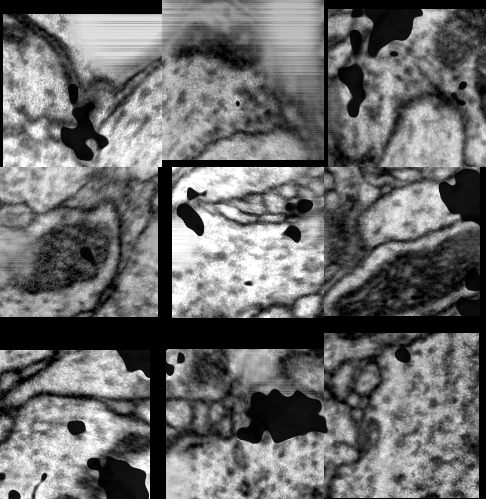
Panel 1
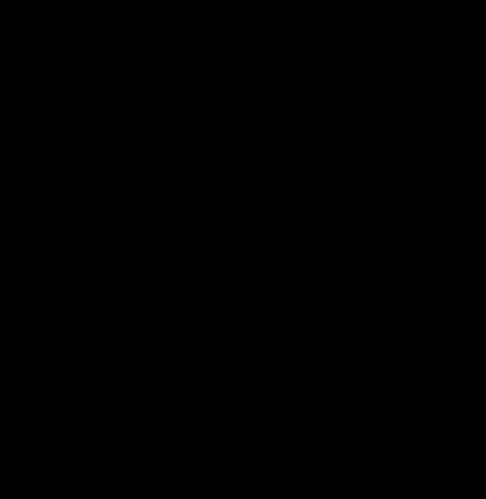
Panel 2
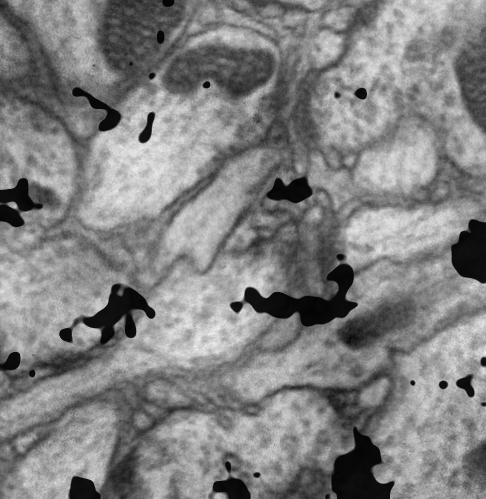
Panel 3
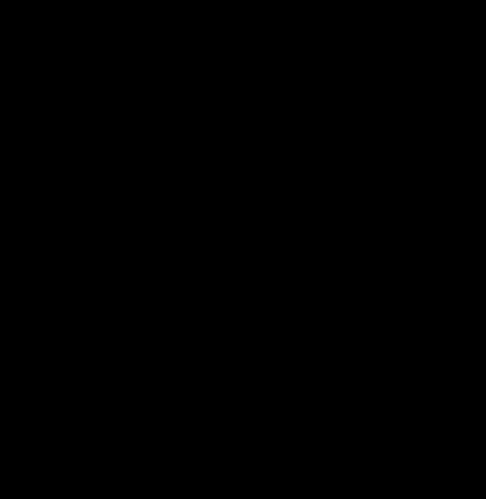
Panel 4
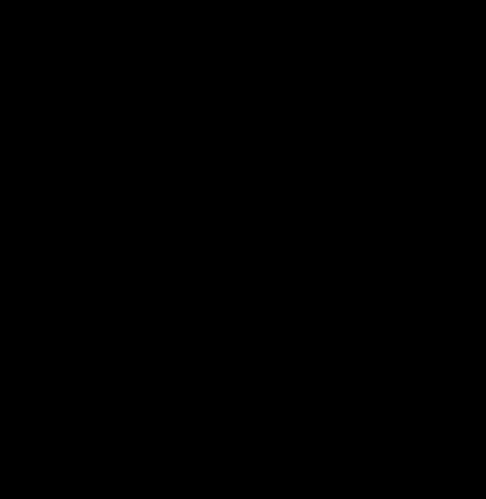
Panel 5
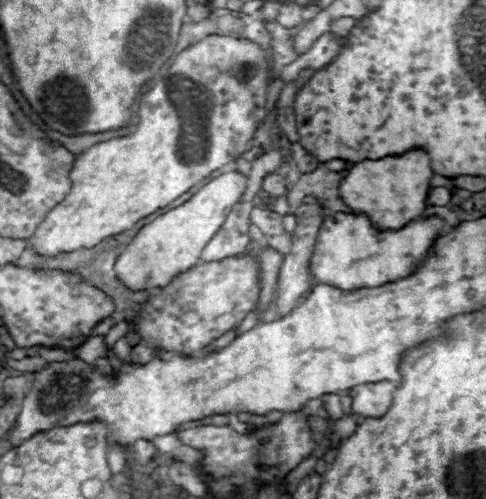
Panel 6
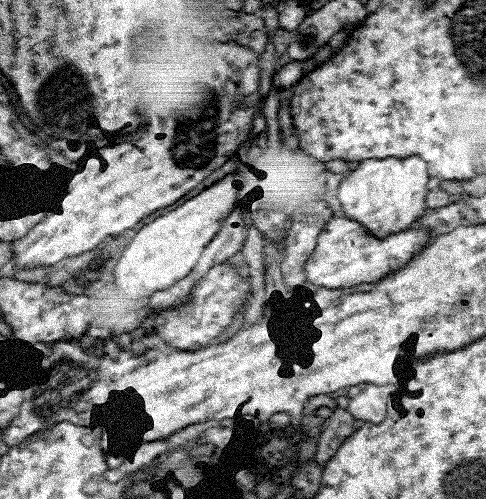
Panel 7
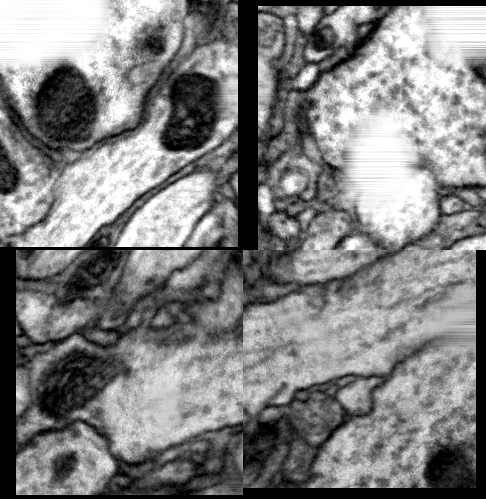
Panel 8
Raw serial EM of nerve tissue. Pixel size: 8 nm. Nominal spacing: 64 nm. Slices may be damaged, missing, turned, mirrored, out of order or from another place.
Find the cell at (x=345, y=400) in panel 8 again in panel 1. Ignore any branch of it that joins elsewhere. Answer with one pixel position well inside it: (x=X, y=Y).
(x=369, y=380)

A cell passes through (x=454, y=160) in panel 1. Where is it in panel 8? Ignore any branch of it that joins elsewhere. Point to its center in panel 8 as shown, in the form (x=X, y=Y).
(x=400, y=209)

